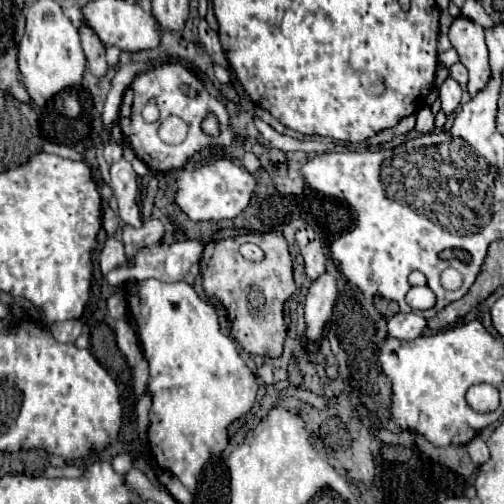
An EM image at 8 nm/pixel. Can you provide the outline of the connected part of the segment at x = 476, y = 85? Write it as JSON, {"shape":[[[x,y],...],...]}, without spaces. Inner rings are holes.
{"shape":[[[456,18],[450,26],[448,38],[458,50],[460,62],[468,68],[468,92],[470,96],[476,96],[480,90],[484,90],[492,76],[488,66],[488,50],[484,44],[484,28],[468,18]]]}

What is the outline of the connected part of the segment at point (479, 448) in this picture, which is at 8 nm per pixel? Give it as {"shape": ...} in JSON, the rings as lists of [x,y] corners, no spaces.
{"shape":[[[476,436],[474,440],[470,440],[466,446],[468,446],[470,456],[472,456],[472,462],[476,466],[482,466],[488,460],[488,446],[486,446],[486,442],[480,436]]]}

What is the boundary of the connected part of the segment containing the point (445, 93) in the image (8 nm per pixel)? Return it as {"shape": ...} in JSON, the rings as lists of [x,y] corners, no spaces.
{"shape":[[[446,78],[444,84],[440,86],[440,100],[442,100],[442,110],[446,114],[452,114],[458,104],[460,104],[460,96],[462,96],[462,88],[454,78]]]}

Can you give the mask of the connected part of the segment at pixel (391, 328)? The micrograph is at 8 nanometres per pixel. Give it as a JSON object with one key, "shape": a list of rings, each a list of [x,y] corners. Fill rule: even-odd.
{"shape":[[[398,312],[388,320],[388,334],[398,340],[414,340],[422,336],[424,328],[426,328],[426,318],[412,312],[410,314]]]}

